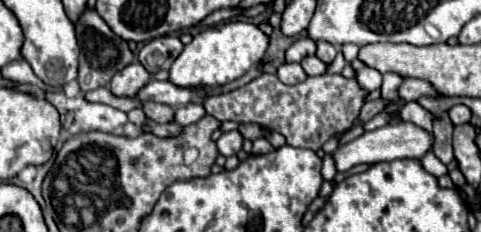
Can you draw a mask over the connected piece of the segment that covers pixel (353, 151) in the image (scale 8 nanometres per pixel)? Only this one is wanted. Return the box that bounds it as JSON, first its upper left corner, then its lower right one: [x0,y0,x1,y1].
[332,121,434,173]

